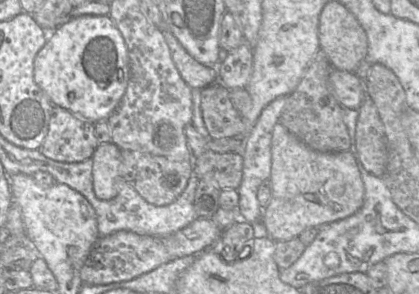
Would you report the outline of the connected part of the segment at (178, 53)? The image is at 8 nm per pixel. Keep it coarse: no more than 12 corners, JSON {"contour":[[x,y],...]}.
{"contour":[[169,30],[164,37],[191,89],[218,82],[217,67],[196,61]]}

